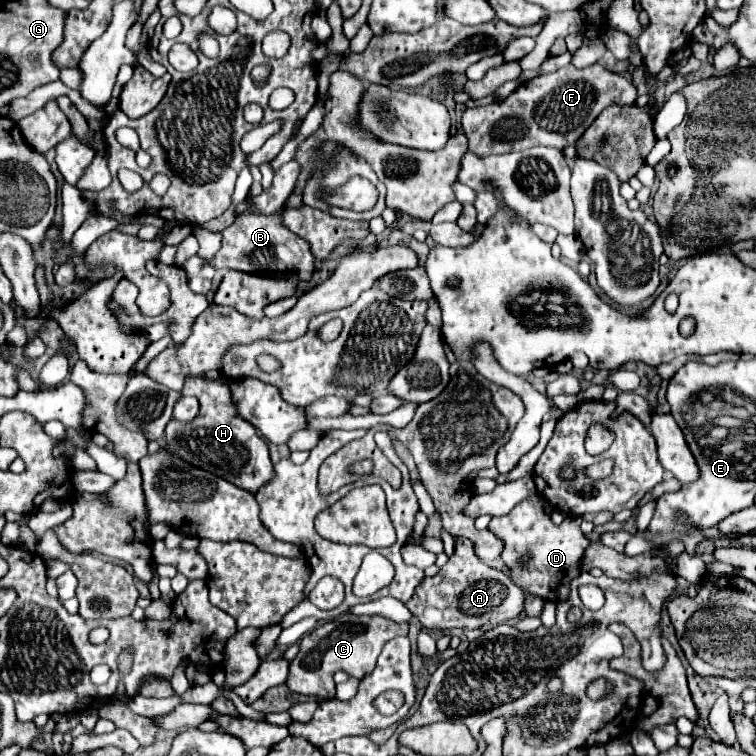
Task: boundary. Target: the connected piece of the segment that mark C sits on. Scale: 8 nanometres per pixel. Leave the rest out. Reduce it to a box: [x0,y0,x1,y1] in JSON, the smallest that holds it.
[286,616,408,700]

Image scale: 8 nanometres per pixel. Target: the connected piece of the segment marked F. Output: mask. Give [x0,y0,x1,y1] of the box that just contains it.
[462,64,636,156]

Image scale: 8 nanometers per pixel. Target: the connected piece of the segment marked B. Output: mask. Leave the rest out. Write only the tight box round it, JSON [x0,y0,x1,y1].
[210,206,314,280]

